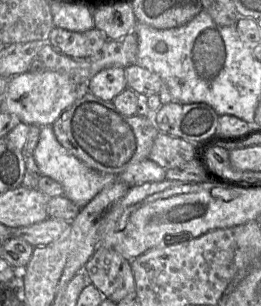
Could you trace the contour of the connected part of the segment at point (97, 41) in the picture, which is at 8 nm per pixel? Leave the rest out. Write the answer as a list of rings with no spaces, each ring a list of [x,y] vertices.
[[[55,26],[48,43],[64,55],[88,58],[98,54],[106,40],[106,36],[95,27],[85,32],[74,32]]]

